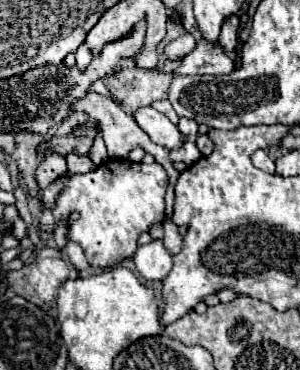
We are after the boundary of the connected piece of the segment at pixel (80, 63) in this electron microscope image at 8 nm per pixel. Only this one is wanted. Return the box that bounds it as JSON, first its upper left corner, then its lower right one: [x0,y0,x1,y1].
[75,45,93,71]

